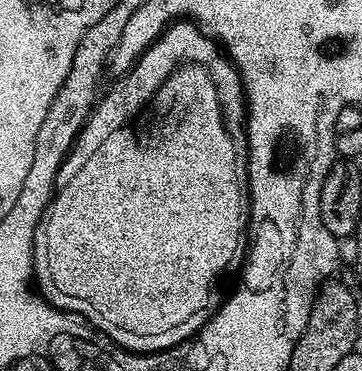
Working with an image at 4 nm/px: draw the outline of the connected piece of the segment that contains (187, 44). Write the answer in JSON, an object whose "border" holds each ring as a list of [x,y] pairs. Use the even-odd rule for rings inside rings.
{"border":[[[178,20],[170,24],[164,33],[135,59],[135,62],[136,67],[129,74],[123,75],[122,84],[116,90],[116,94],[120,94],[120,102],[124,102],[124,94],[128,94],[128,106],[136,110],[136,118],[144,118],[144,122],[136,126],[136,134],[144,134],[144,142],[148,142],[148,134],[160,134],[160,138],[152,138],[152,150],[144,150],[144,154],[160,154],[160,162],[164,162],[164,166],[73,164],[63,169],[63,173],[58,173],[56,177],[56,191],[52,193],[52,201],[42,212],[38,228],[34,232],[32,268],[39,293],[53,306],[73,316],[79,316],[89,326],[99,330],[125,350],[155,352],[168,350],[180,342],[188,341],[197,330],[201,330],[212,319],[222,301],[221,295],[225,293],[224,285],[227,284],[228,277],[231,276],[232,270],[233,274],[239,271],[245,261],[246,247],[250,242],[250,195],[245,166],[248,161],[246,91],[240,82],[238,70],[232,65],[231,59],[221,49],[216,39],[209,38],[195,23],[188,20]]]}

